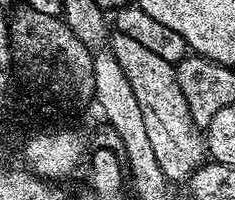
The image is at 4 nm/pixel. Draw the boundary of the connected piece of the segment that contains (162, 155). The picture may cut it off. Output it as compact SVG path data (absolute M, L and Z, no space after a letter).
M119 31L110 35L107 50L115 56L115 62L127 76L127 82L131 82L131 91L143 113L147 139L151 142L151 150L155 150L155 162L159 162L166 181L188 181L193 171L206 163L207 145L202 129L194 124L193 116L189 113L187 98L183 98L183 90L177 81L175 65Z

